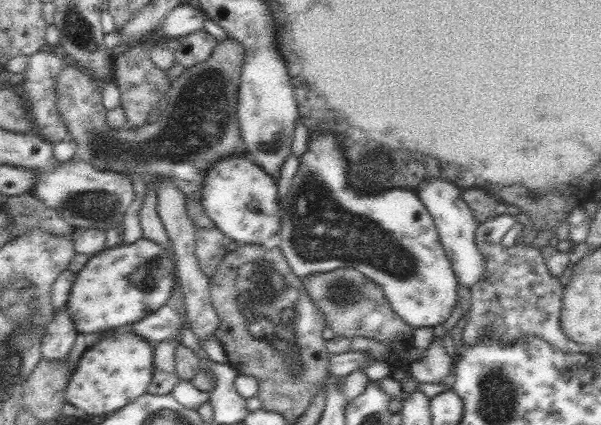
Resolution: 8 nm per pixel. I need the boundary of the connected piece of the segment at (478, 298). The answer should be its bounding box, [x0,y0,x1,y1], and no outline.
[462,210,576,352]

